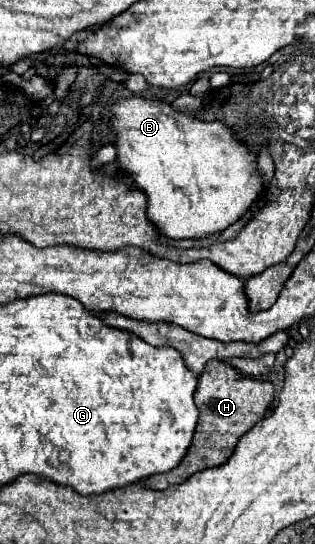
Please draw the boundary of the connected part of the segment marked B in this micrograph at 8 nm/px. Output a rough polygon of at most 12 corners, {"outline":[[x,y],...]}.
{"outline":[[148,97],[110,107],[122,177],[170,239],[266,189],[228,125]]}

